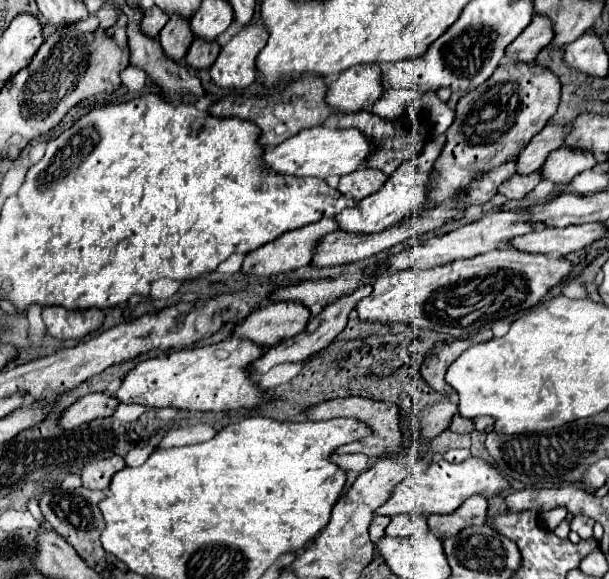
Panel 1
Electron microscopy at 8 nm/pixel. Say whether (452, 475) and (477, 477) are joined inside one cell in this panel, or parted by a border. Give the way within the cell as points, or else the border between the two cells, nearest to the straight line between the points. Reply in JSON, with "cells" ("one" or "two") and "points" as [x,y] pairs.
{"cells":"one","points":[[465,475]]}

